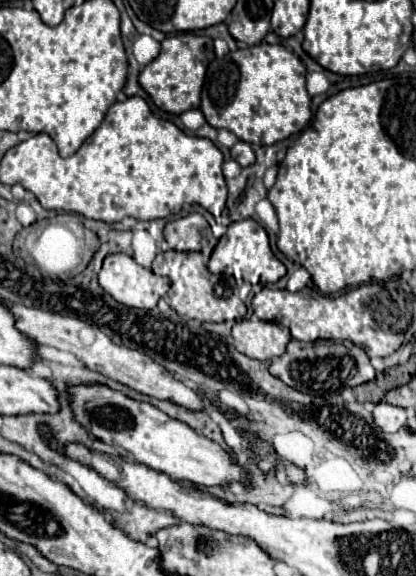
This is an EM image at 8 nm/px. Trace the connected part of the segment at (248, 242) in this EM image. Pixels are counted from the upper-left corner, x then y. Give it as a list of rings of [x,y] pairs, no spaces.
[[[244,219],[228,225],[228,231],[220,237],[218,245],[212,251],[212,257],[208,261],[210,273],[216,275],[232,276],[238,286],[244,283],[252,283],[254,291],[266,287],[268,283],[276,283],[280,277],[286,275],[286,267],[282,261],[278,261],[270,249],[268,233],[264,227],[254,219]]]

